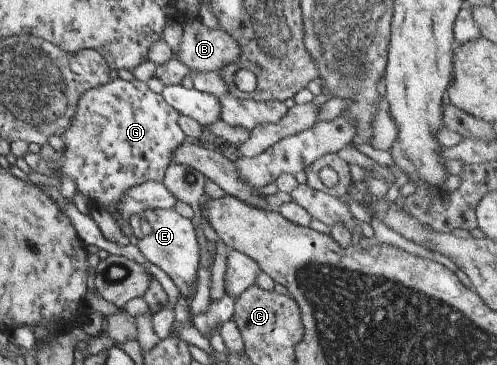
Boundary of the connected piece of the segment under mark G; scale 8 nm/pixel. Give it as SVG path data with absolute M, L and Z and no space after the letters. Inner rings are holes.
M113 79L80 95L76 113L61 138L55 134L47 137L47 143L54 150L52 162L43 160L39 153L27 152L23 159L33 172L49 177L59 178L51 173L58 166L61 176L66 175L76 183L75 192L87 196L91 206L102 204L129 238L136 229L131 219L125 225L118 222L116 202L132 186L145 181L162 182L173 149L185 140L178 116L146 83L137 79Z

